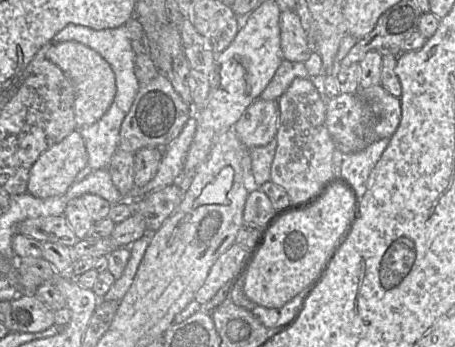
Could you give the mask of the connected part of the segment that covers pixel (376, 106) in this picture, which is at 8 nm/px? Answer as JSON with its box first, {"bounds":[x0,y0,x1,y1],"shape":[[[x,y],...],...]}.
{"bounds":[357,84,401,144],"shape":[[[381,84],[359,88],[357,92],[365,100],[375,115],[371,144],[374,141],[390,139],[401,120],[401,100],[391,95]]]}

